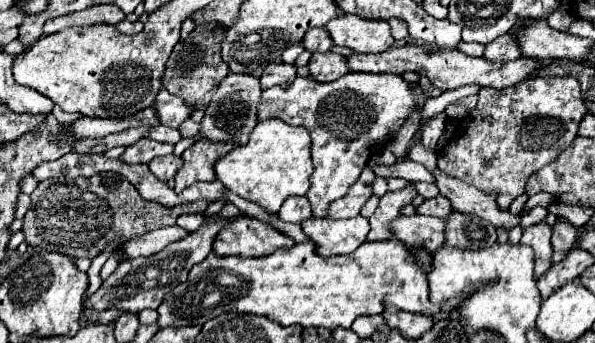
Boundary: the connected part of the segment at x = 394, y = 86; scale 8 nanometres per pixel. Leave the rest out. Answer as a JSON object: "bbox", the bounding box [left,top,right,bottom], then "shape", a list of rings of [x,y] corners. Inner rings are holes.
{"bbox":[257,71,429,217],"shape":[[[349,71],[337,81],[319,83],[311,77],[297,77],[291,83],[265,89],[257,107],[259,119],[279,117],[291,125],[303,125],[313,141],[313,167],[307,199],[313,217],[323,217],[323,209],[343,193],[359,177],[375,147],[385,147],[391,137],[405,125],[407,117],[421,109],[429,97],[423,87],[407,83],[401,75],[387,73],[355,73]]]}

